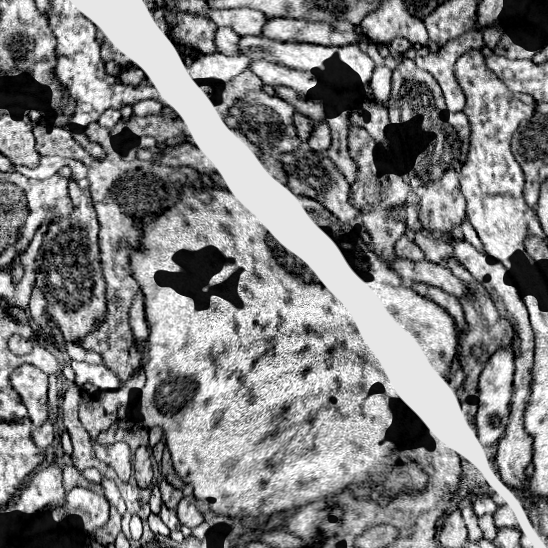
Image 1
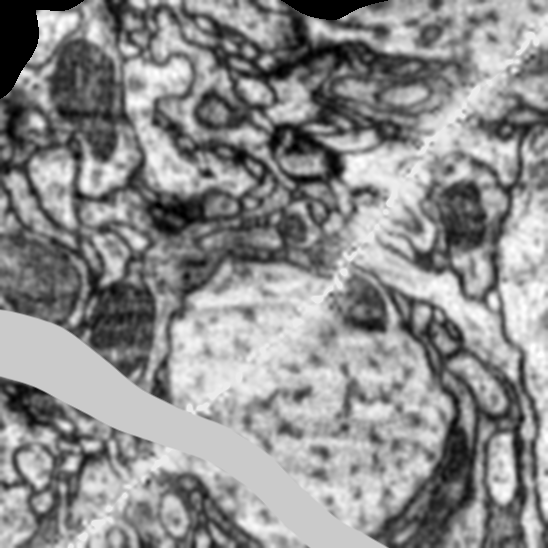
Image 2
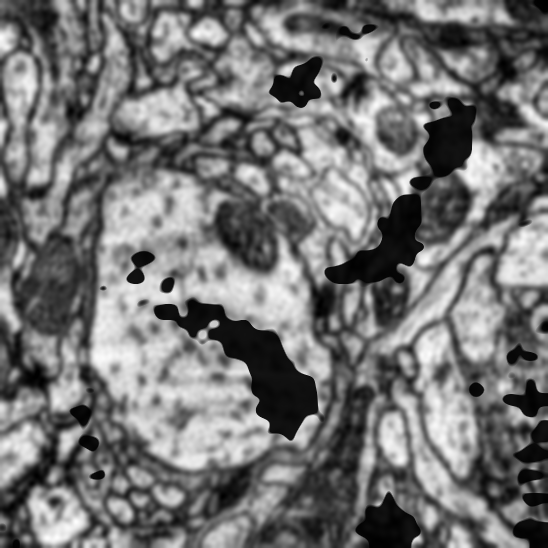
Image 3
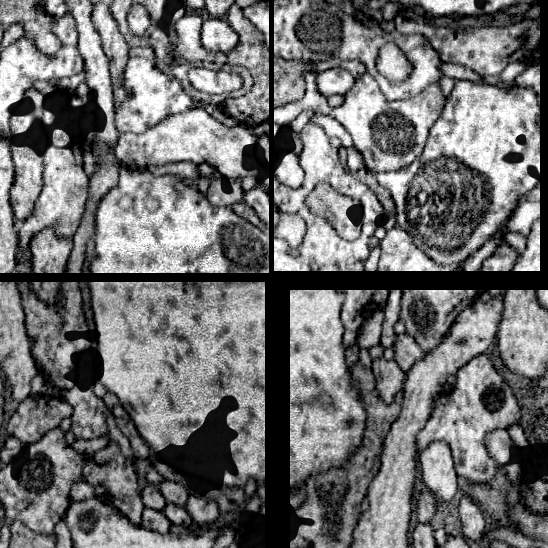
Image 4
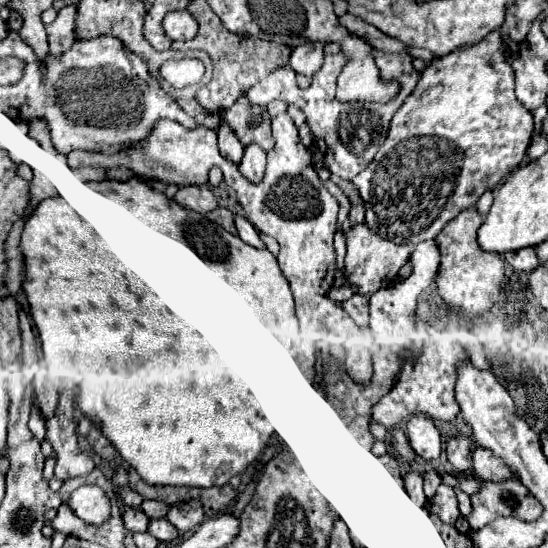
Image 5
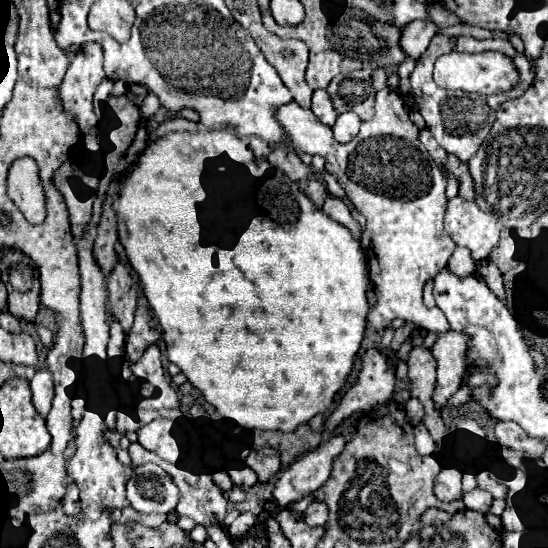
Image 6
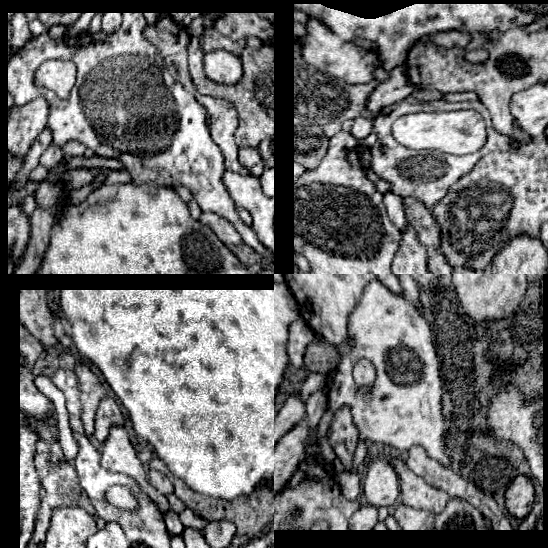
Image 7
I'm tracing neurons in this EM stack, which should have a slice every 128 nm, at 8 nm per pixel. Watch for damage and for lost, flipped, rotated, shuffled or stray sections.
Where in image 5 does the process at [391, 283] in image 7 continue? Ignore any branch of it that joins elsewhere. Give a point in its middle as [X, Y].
[340, 295]

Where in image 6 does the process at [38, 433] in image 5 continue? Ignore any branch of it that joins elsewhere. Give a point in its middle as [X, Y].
[116, 348]

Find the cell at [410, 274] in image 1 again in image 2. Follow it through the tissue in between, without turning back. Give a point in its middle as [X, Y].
[491, 396]

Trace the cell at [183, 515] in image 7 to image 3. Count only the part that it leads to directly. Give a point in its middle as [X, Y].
[141, 479]

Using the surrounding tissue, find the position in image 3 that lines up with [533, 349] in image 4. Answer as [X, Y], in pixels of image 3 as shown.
[477, 321]

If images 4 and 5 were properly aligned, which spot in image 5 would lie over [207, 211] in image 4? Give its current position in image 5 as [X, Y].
[177, 218]

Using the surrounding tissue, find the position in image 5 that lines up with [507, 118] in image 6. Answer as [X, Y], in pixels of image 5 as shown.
[407, 132]

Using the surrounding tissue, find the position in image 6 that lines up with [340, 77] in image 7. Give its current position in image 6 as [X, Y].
[384, 9]

